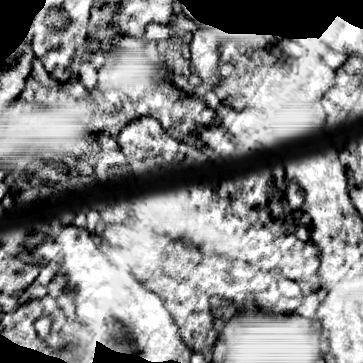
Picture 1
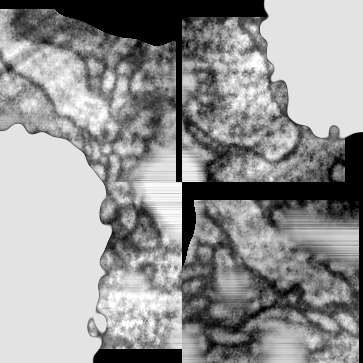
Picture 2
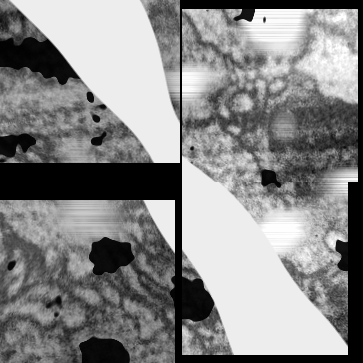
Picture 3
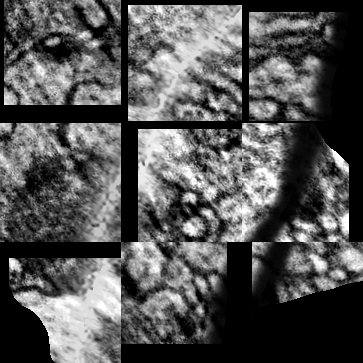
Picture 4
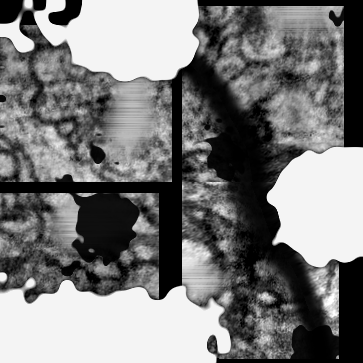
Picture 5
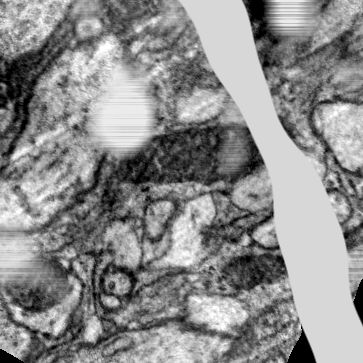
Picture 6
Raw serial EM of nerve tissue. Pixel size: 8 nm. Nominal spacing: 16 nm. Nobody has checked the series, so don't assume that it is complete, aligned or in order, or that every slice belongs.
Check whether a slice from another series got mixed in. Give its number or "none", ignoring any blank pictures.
6

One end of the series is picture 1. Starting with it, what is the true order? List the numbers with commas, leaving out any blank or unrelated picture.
1, 2, 3, 4, 5

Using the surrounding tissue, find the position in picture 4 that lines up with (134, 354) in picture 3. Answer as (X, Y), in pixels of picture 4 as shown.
(168, 28)

